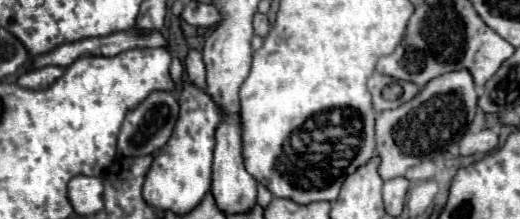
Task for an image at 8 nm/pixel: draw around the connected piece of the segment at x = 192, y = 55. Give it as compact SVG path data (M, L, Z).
M190 50L186 54L184 68L186 68L186 78L192 84L198 84L198 88L204 88L206 86L206 64L204 64L202 54L198 50Z

